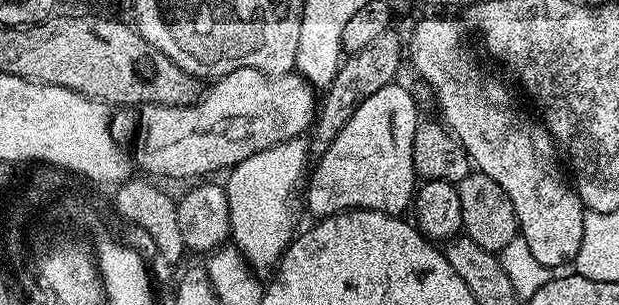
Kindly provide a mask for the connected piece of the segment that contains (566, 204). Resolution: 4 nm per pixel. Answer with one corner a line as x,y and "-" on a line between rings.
454,19
420,20
415,25
410,39
408,35
409,66
411,63
418,70
419,77
430,86
430,91
438,102
438,111
442,114
441,122
461,143
471,164
488,177
492,177
492,181
496,181
496,185
500,185
500,189
508,193
508,201
512,201
516,213
520,238
528,241
532,257
536,257
536,261
540,261
540,265
547,269
562,267
565,263
573,264
584,241
584,217
587,210
582,206
582,198
575,191
573,182
560,162
560,152
550,132
537,118
529,119
514,104
509,89
492,72
482,68
482,63
466,36
467,28
463,27

